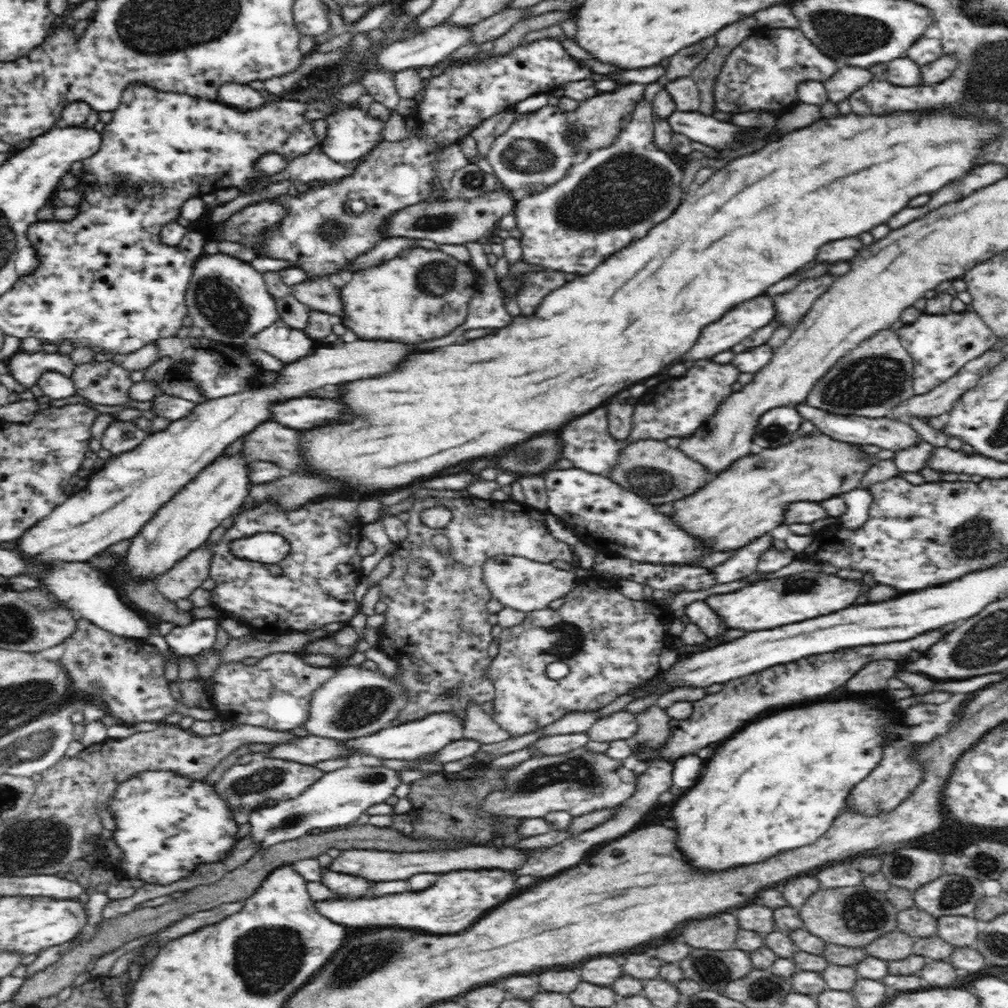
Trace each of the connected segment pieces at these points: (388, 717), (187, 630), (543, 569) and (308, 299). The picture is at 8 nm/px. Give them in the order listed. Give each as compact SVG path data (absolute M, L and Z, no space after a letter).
M350 666L350 667L339 667L336 674L332 676L332 678L328 678L324 684L320 684L314 692L312 692L312 696L310 696L310 702L308 702L308 718L306 718L306 722L302 724L304 730L306 730L307 735L318 736L327 739L336 739L337 741L350 740L352 738L360 738L364 736L368 736L372 733L378 732L383 728L390 728L396 723L396 716L398 716L398 710L402 710L404 708L404 704L406 704L406 699L404 699L404 695L402 695L402 687L398 685L398 683L394 683L392 681L388 681L382 673L372 672L370 670L363 670L359 668L359 666Z
M195 619L189 625L174 627L163 637L172 655L194 658L206 648L213 648L216 644L216 632L216 619Z
M498 554L482 564L482 581L491 593L505 607L522 612L548 607L555 599L566 597L575 587L578 579L574 572L554 568L552 564L541 564L525 557Z
M342 272L342 274L324 274L314 280L305 280L304 282L288 286L290 294L294 295L306 307L314 310L328 312L342 316L342 304L340 304L340 288L342 284L348 284L352 274Z

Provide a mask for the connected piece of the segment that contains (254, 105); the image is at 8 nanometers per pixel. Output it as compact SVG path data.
M224 84L218 89L217 102L236 106L235 109L250 111L264 108L266 98L261 91L250 85Z

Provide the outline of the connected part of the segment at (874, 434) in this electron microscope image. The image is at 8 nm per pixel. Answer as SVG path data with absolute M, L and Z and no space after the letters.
M806 402L794 404L792 407L800 412L800 416L802 416L803 420L810 420L810 422L813 423L816 432L832 436L832 439L846 441L848 443L851 442L853 445L874 444L874 446L886 448L886 450L894 450L894 452L896 452L896 450L914 446L916 442L921 441L919 434L904 420L894 420L888 417L872 419L856 415L844 416L814 408L806 404Z

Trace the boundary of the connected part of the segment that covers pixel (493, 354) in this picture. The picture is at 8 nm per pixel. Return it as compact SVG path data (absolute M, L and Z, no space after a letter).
M916 112L916 114L890 114L890 116L848 114L832 120L822 118L808 128L796 130L776 142L770 142L768 146L764 146L762 150L750 156L736 158L728 166L718 170L708 182L704 182L696 194L686 196L682 204L676 208L676 212L668 220L656 224L648 232L648 236L616 252L616 256L608 258L588 276L580 276L564 284L556 292L552 292L552 296L548 296L548 300L540 304L540 312L536 312L536 316L516 316L512 318L512 328L500 328L494 334L468 340L466 344L436 348L432 356L420 356L420 360L412 360L412 364L408 364L404 372L392 372L392 376L380 376L380 380L356 380L356 384L342 384L340 400L348 406L348 412L354 414L354 420L312 428L312 436L308 436L308 444L312 444L312 460L316 460L316 468L306 468L306 470L320 474L322 478L328 478L328 480L344 482L342 492L356 494L358 490L358 494L372 494L378 490L392 490L398 486L412 484L414 480L434 476L432 472L442 472L444 468L450 468L452 464L460 464L464 460L494 456L518 442L538 436L540 432L558 430L560 426L568 424L568 420L582 416L588 410L600 406L602 402L606 402L626 386L636 384L644 378L650 378L658 374L662 368L670 366L674 360L680 358L680 354L686 354L692 348L692 344L700 336L700 328L704 328L710 322L716 322L722 314L732 310L728 306L736 306L750 298L764 295L768 286L780 282L782 278L790 277L790 274L794 274L798 268L812 262L822 244L868 232L874 226L884 224L890 216L894 216L902 208L906 208L906 204L914 196L936 192L942 186L946 186L946 182L950 184L952 180L976 168L976 154L980 152L980 144L986 144L990 138L996 138L996 136L1002 136L1002 130L996 124L986 124L964 116L958 118L946 112L932 112L932 114Z

